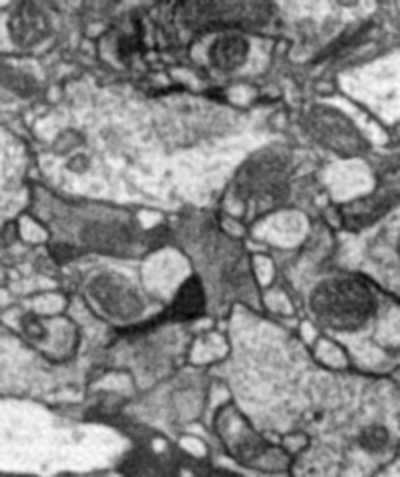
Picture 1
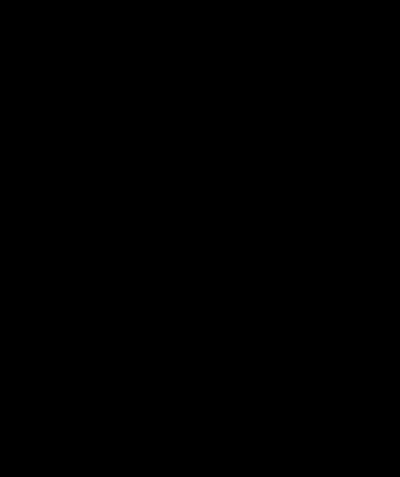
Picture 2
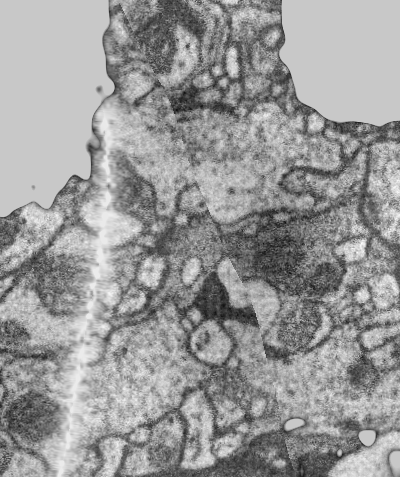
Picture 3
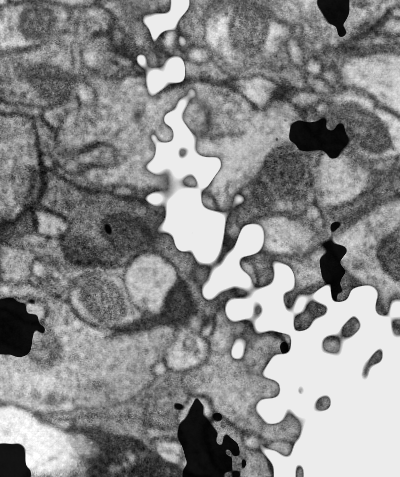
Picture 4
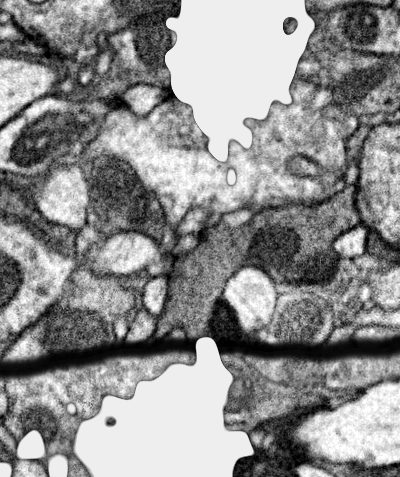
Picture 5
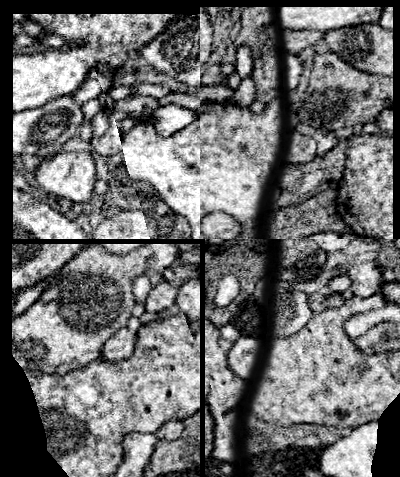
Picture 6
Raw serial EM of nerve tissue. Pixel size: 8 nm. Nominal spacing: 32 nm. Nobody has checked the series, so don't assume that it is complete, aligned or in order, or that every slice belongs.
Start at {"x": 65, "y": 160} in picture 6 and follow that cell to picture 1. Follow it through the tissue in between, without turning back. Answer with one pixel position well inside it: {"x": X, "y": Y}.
{"x": 345, "y": 175}

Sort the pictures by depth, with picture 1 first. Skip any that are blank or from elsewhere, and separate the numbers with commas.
1, 5, 4, 3, 6

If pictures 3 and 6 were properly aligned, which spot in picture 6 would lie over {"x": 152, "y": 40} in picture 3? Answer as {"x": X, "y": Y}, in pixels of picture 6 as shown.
{"x": 181, "y": 42}

